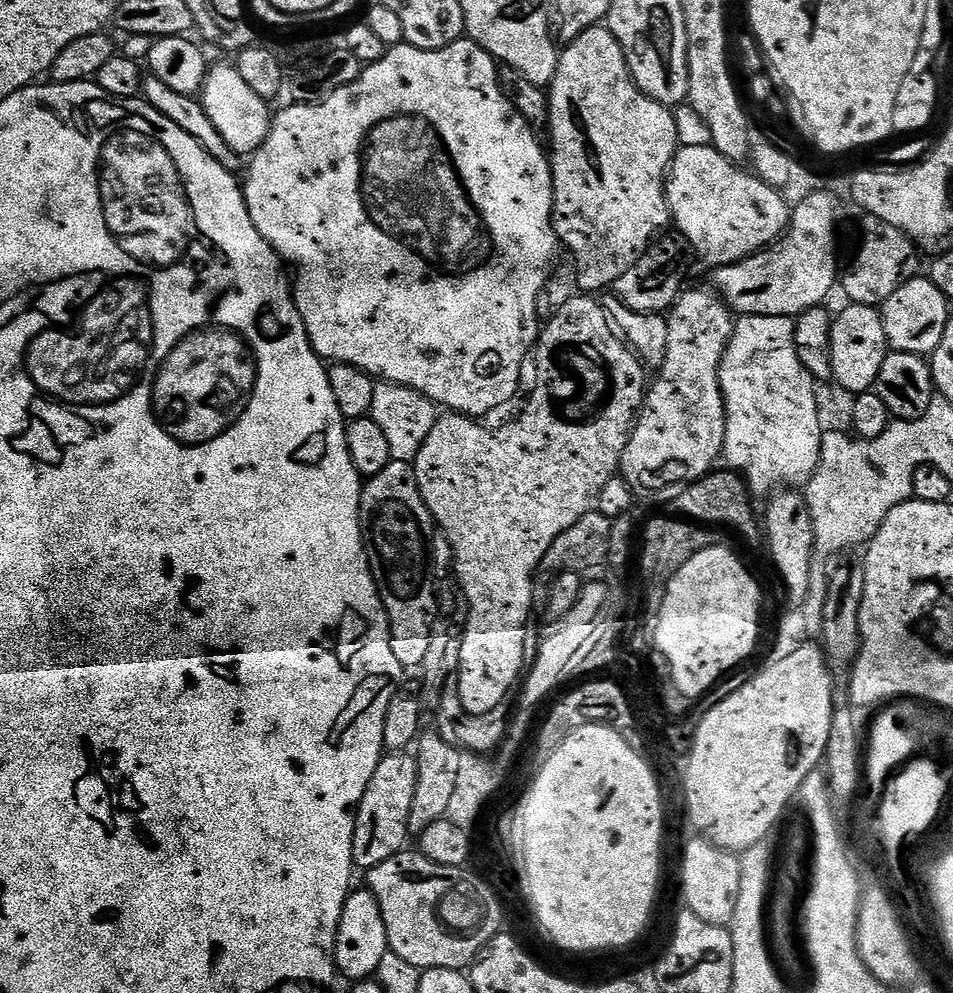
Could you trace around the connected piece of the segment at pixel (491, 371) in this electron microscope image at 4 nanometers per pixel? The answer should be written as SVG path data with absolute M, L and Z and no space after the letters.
M461 38L453 42L450 46L439 48L431 52L415 48L413 44L402 43L389 47L384 57L380 61L367 65L361 71L357 80L350 82L350 86L342 86L342 90L337 90L317 104L289 103L289 108L284 108L281 112L275 113L272 121L272 129L266 138L266 142L258 151L252 153L248 164L248 177L243 177L242 187L244 190L244 201L250 210L250 218L254 226L264 237L276 247L277 252L289 265L290 272L294 277L294 287L292 296L298 306L298 314L306 326L308 340L312 343L312 349L317 356L328 362L339 362L341 364L353 364L356 368L368 373L373 378L381 378L386 382L395 384L406 384L411 388L416 388L424 396L428 396L438 406L453 412L461 413L473 418L484 418L487 412L495 410L499 404L504 404L507 400L512 400L516 396L516 383L520 380L520 367L524 364L524 359L529 359L534 345L539 337L542 327L541 321L536 321L536 307L540 304L540 291L544 288L544 283L548 280L548 271L552 268L552 259L556 256L558 249L558 229L554 223L554 201L552 199L552 166L549 153L540 145L537 129L529 124L524 115L506 98L506 94L500 88L500 68L498 61L482 46L478 46L473 40Z

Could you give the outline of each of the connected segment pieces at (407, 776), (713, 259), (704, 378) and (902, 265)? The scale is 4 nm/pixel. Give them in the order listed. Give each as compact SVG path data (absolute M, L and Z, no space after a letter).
M411 751L388 752L380 757L378 770L374 770L374 778L366 786L366 794L362 794L362 802L356 809L356 829L354 830L354 846L352 847L352 863L357 869L367 870L376 866L382 866L390 858L405 851L404 844L410 839L408 823L410 812L414 806L414 794L418 786L418 766L416 757Z
M683 146L668 169L666 191L671 219L680 227L679 235L688 239L695 259L697 256L712 270L763 252L790 228L790 204L784 201L785 193L740 168L714 147Z
M711 287L690 288L681 291L667 313L666 358L658 372L661 380L647 389L644 406L632 426L632 436L620 459L619 475L636 490L645 488L648 492L660 492L671 484L683 486L700 480L717 467L716 459L719 461L724 451L726 410L720 389L720 359L732 336L734 312L725 304L724 297Z
M865 215L860 224L860 249L842 272L842 288L853 304L883 305L884 299L905 279L908 267L916 260L917 245L898 226L882 222L882 218Z

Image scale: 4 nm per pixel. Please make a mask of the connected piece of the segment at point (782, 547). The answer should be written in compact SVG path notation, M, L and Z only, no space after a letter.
M785 486L769 495L766 503L768 509L762 512L762 528L768 531L768 548L772 551L772 560L784 579L784 588L794 603L803 605L808 599L808 592L812 588L812 574L814 571L814 553L816 539L814 526L808 509L808 498L803 491L792 486Z

